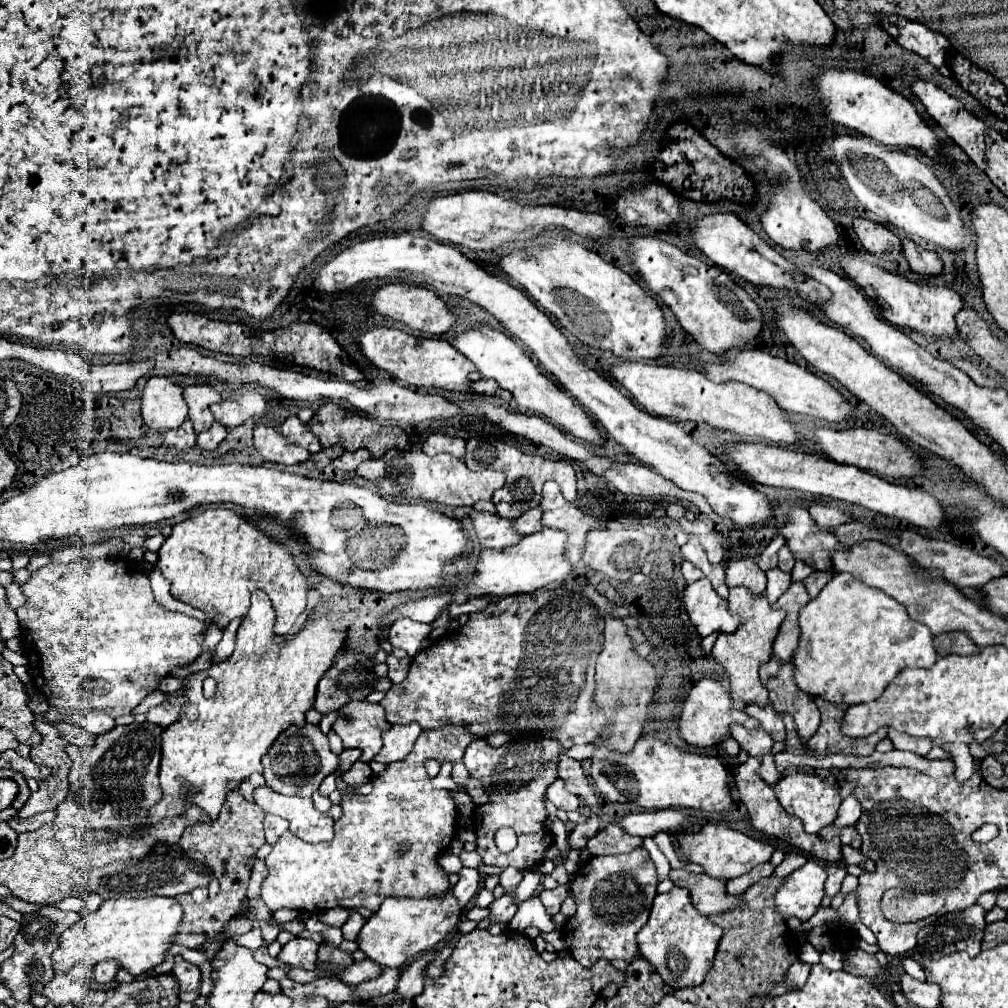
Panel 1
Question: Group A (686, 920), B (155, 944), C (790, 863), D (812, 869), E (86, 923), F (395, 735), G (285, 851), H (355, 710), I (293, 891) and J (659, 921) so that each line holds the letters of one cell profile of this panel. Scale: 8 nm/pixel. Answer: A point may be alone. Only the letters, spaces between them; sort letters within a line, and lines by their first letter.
A J
B E
C
D
F
G I
H

